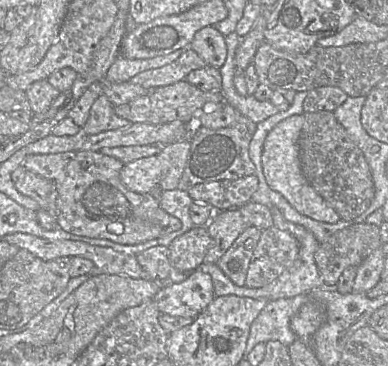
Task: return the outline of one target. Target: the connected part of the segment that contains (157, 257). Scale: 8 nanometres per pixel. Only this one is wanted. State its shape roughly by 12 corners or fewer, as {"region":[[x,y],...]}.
{"region":[[168,247],[136,255],[146,279],[163,288],[185,280],[190,272],[174,268]]}

